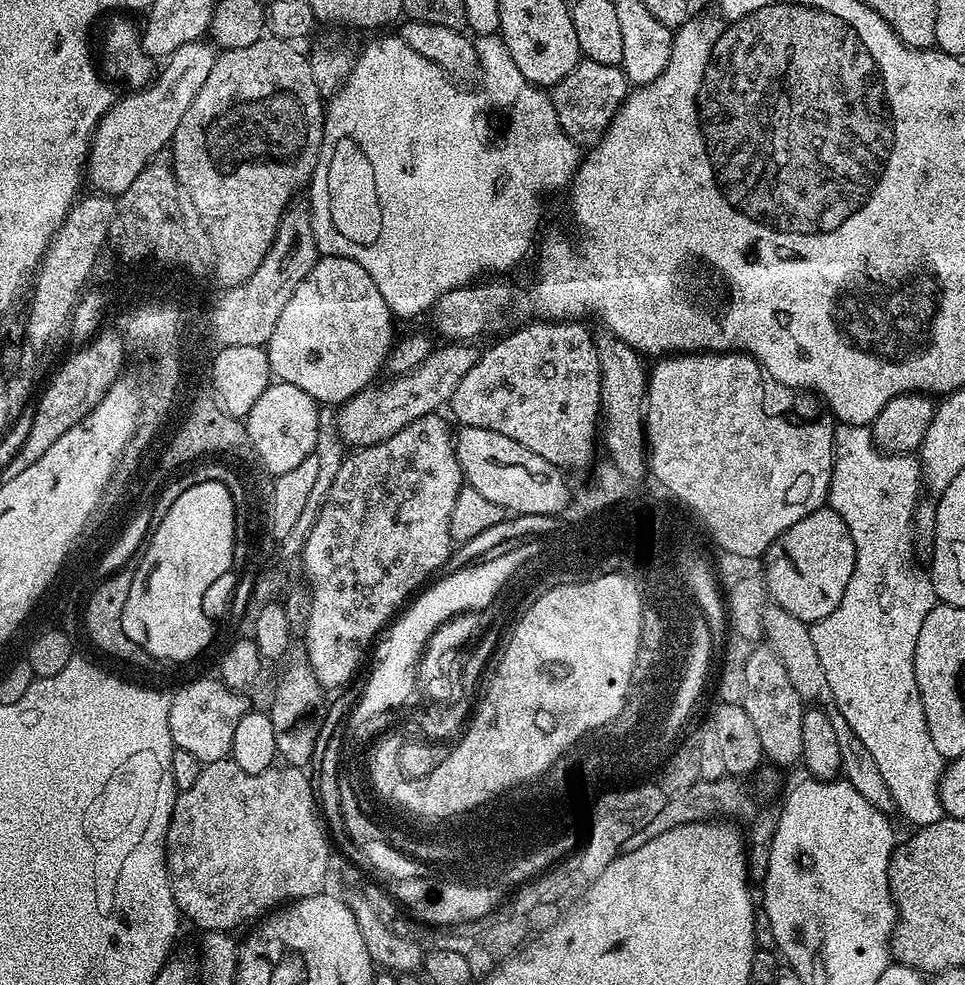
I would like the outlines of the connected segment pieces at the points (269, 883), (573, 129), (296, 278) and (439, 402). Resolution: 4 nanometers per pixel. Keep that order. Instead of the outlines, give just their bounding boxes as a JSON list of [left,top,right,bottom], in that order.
[[164,758,334,933],[550,58,629,146],[212,203,318,346],[336,342,481,449]]

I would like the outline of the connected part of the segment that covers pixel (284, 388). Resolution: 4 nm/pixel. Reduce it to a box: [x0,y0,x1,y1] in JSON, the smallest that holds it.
[246,382,321,477]

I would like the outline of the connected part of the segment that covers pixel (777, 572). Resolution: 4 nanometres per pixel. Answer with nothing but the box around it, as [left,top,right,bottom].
[762,508,855,626]

